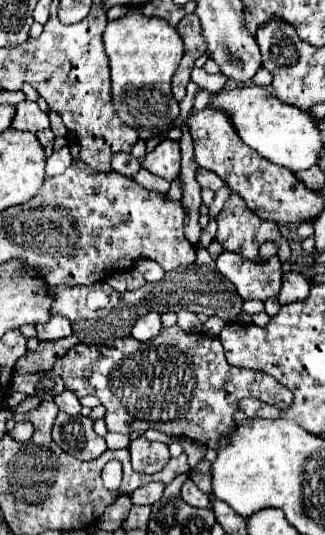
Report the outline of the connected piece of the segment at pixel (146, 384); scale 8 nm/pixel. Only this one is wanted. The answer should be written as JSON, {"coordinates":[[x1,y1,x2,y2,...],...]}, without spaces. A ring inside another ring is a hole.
{"coordinates":[[178,326,162,328,160,334,152,340,138,342,130,336,114,340,112,344,104,346,88,346,78,344,70,348,56,364,54,370,62,376,68,390,72,390,78,398,82,396,98,396,100,402,106,406,106,428,108,432,132,434,132,430,148,430,154,428,168,436,184,436,204,444,206,448,218,448,218,440,228,436,236,426,234,414,238,410,238,402,242,398,256,398,266,404,278,406,280,410,292,404,292,392,284,388,272,376,230,366,224,358,224,350,218,338,210,338,202,332,186,334]]}

